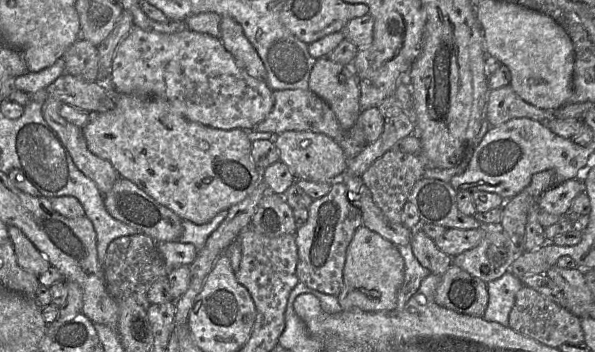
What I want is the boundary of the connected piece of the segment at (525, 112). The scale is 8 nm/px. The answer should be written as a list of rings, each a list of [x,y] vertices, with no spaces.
[[[506,86],[490,91],[486,118],[491,127],[515,118],[530,118],[547,123],[550,120],[550,112],[527,103],[510,86]]]

